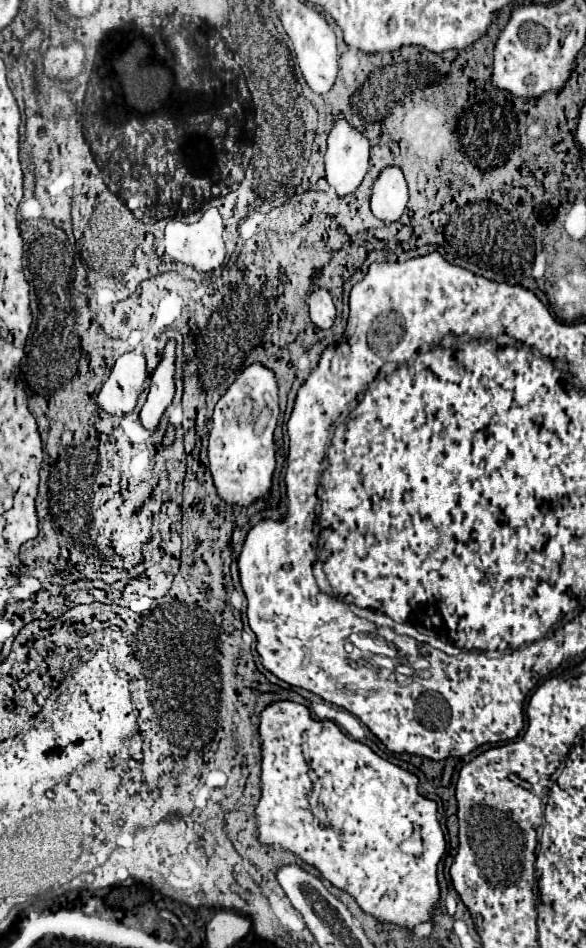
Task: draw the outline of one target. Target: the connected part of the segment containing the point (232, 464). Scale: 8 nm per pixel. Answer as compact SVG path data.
M255 362L247 366L237 380L227 388L227 392L219 398L213 410L213 428L209 432L209 462L211 474L217 486L219 496L229 504L251 504L257 498L265 496L271 488L271 478L275 472L275 446L273 446L273 430L279 416L279 400L277 400L277 378L275 372Z

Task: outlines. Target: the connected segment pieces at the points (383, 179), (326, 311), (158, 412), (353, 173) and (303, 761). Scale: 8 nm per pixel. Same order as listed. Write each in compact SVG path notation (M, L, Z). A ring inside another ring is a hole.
M385 166L371 188L371 212L383 222L401 218L407 206L407 182L399 166Z
M319 288L309 296L309 314L315 326L323 330L331 328L335 320L335 304L331 300L331 294L325 288Z
M167 340L159 366L151 374L149 394L139 414L141 424L147 430L157 432L161 424L161 416L167 410L167 406L173 402L173 398L175 398L175 340Z
M339 112L335 116L333 128L327 136L327 152L325 152L325 168L327 168L327 182L335 188L339 196L347 196L357 190L363 176L369 168L369 140L359 132L349 120L345 120L345 114Z
M275 702L261 712L261 740L263 794L255 810L259 840L263 844L281 846L315 866L323 878L349 892L361 910L375 916L379 922L393 922L413 928L431 920L433 906L439 900L435 864L439 864L445 854L445 836L437 820L437 804L417 792L417 778L407 770L379 758L365 744L343 734L337 724L329 720L313 720L311 712L297 702ZM413 824L421 828L423 840L423 852L417 858L401 850L401 842L411 836Z

